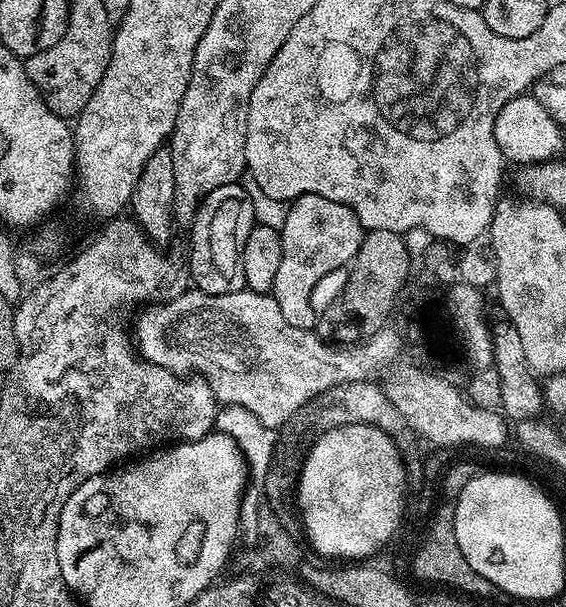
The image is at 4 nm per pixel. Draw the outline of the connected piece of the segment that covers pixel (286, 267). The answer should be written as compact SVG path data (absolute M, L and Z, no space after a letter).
M319 194L300 196L288 205L289 213L279 229L283 258L275 273L271 295L279 306L279 314L287 318L293 326L316 329L317 312L313 309L313 291L320 286L321 280L332 272L353 261L363 242L366 229L361 227L359 218L347 206L331 202L331 198L319 198Z

